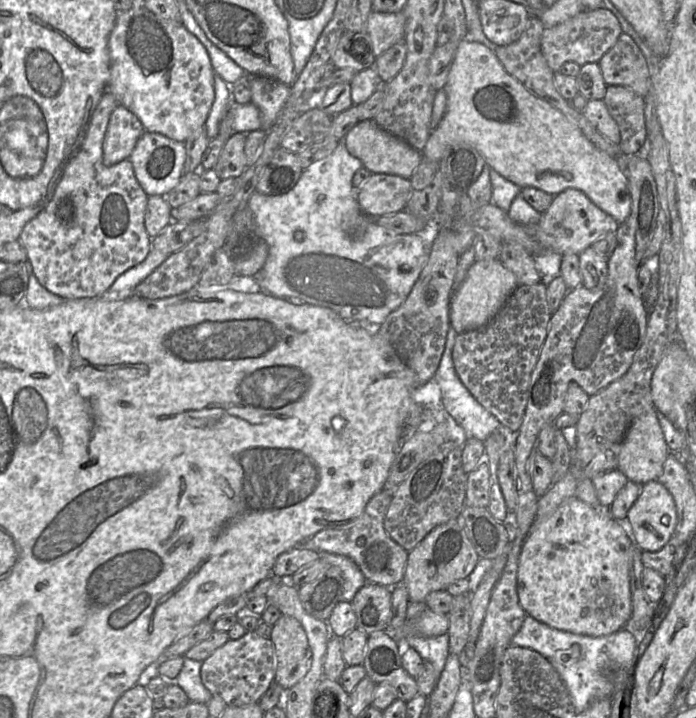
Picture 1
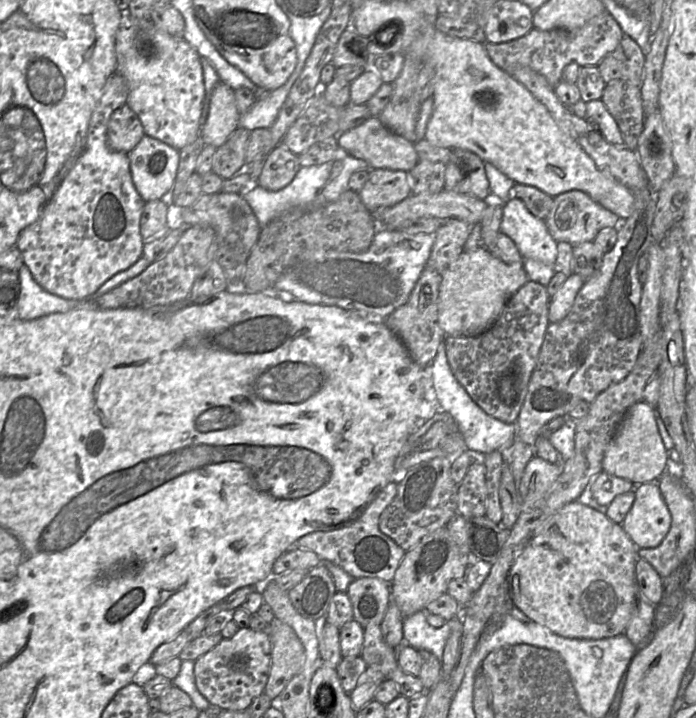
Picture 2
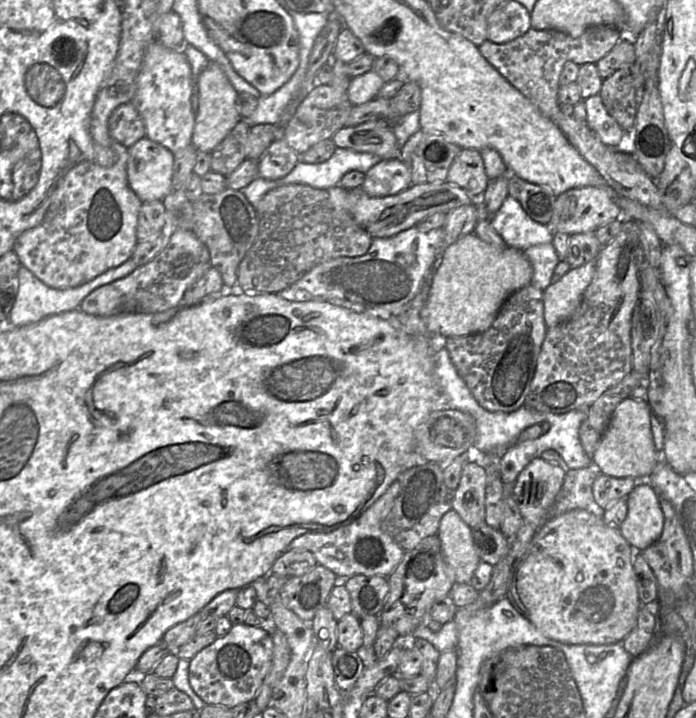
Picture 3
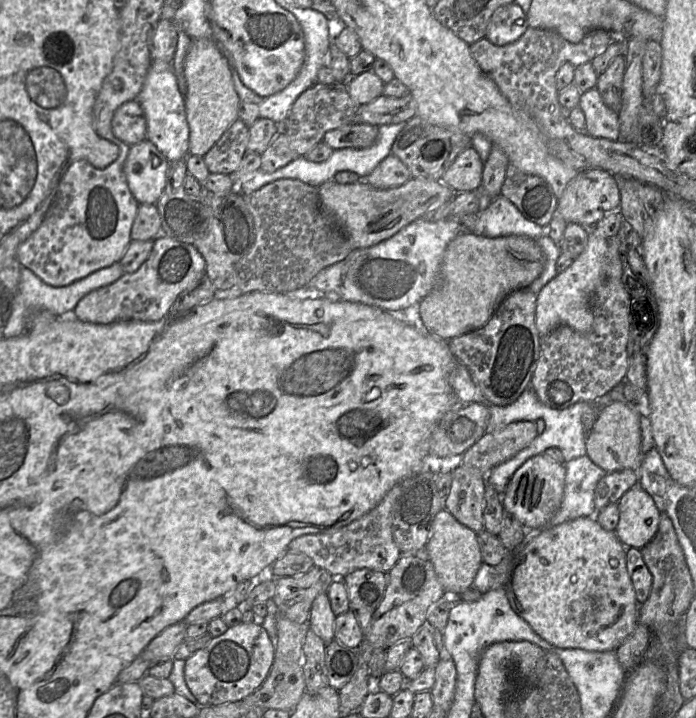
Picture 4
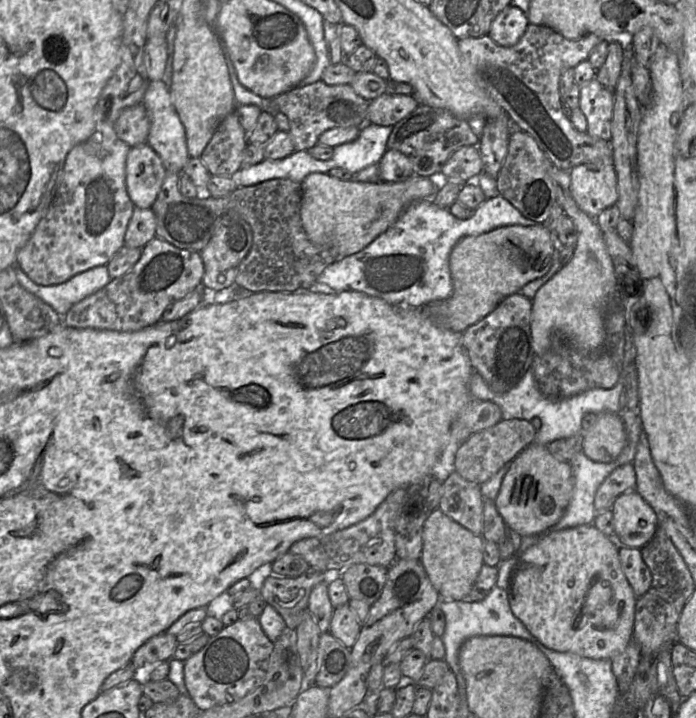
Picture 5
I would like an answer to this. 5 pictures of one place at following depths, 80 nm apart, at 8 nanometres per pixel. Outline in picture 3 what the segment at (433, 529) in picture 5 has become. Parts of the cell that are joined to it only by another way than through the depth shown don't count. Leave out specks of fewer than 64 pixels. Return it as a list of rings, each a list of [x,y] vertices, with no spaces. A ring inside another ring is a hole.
[[[450,510],[441,518],[437,536],[445,561],[454,571],[456,583],[469,583],[481,561],[471,528],[457,512]]]

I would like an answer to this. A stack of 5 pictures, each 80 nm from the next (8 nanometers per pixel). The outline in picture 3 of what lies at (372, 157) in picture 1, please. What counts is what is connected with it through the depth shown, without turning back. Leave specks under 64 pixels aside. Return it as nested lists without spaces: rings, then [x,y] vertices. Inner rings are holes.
[[[373,120],[357,126],[344,126],[331,137],[336,147],[355,152],[371,153],[382,160],[398,158],[401,146],[392,130],[391,122]]]

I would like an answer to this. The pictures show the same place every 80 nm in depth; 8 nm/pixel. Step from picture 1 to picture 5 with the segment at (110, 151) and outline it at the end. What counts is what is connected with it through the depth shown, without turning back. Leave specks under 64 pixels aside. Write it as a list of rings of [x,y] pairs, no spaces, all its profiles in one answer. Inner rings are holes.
[[[143,104],[124,108],[114,123],[117,136],[130,147],[147,143],[150,118]]]

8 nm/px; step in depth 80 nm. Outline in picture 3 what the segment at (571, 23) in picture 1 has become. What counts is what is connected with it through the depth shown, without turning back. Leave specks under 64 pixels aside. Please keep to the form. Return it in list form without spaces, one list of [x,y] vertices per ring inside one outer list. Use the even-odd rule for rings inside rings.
[[[607,25],[591,26],[577,38],[558,30],[530,28],[524,35],[510,42],[496,44],[487,39],[478,48],[482,56],[511,85],[536,105],[544,116],[555,121],[556,115],[560,111],[559,77],[565,63],[596,64],[613,49],[619,40],[619,29]]]

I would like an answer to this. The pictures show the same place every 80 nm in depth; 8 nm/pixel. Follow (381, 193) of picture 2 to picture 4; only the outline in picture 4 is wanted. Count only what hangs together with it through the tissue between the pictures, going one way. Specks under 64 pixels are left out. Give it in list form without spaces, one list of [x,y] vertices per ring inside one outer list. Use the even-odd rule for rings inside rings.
[[[395,155],[384,158],[365,178],[372,187],[378,189],[395,188],[411,178],[408,167]]]

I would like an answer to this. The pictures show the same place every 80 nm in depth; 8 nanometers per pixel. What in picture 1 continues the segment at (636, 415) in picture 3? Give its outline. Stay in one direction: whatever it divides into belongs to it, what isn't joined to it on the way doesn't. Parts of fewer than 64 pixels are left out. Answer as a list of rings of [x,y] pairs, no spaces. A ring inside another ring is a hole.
[[[652,409],[638,416],[631,423],[621,446],[617,470],[621,471],[629,481],[644,485],[658,479],[669,455],[670,451],[659,425],[657,411]]]

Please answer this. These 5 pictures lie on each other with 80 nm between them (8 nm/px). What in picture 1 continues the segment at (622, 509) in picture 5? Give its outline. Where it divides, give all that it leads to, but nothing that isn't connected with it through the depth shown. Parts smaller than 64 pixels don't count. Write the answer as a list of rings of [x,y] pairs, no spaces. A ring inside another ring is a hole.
[[[658,481],[642,485],[639,497],[628,511],[625,525],[632,539],[643,551],[656,552],[662,549],[672,537],[677,525],[677,510],[671,493]]]

